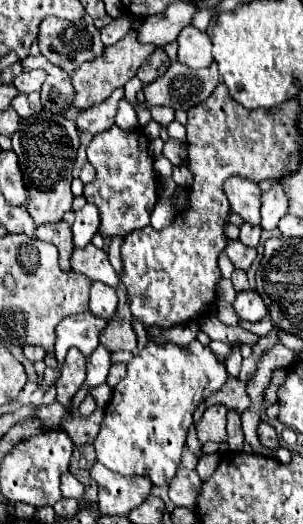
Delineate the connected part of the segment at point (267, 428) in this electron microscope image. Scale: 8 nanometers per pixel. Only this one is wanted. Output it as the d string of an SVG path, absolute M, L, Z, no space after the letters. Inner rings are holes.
M262 422L262 424L258 426L258 438L260 438L260 442L262 442L266 448L272 448L272 450L280 448L280 438L278 438L276 430L274 430L270 424L266 424L266 422Z

